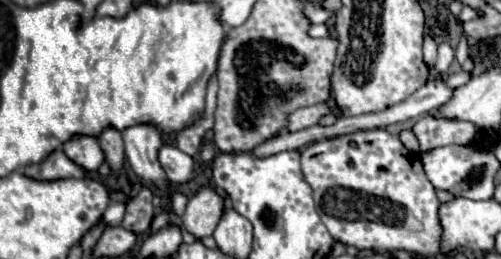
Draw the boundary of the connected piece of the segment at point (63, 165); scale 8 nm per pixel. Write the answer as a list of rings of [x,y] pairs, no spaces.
[[[62,151],[52,153],[44,165],[28,165],[22,169],[22,173],[36,181],[58,181],[58,179],[70,179],[70,177],[84,177],[86,173],[70,161]]]

